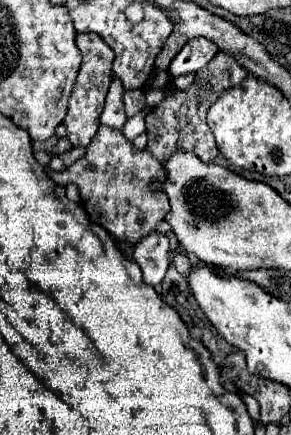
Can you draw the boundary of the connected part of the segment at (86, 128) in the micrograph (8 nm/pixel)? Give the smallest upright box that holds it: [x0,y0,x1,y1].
[64,32,114,146]

